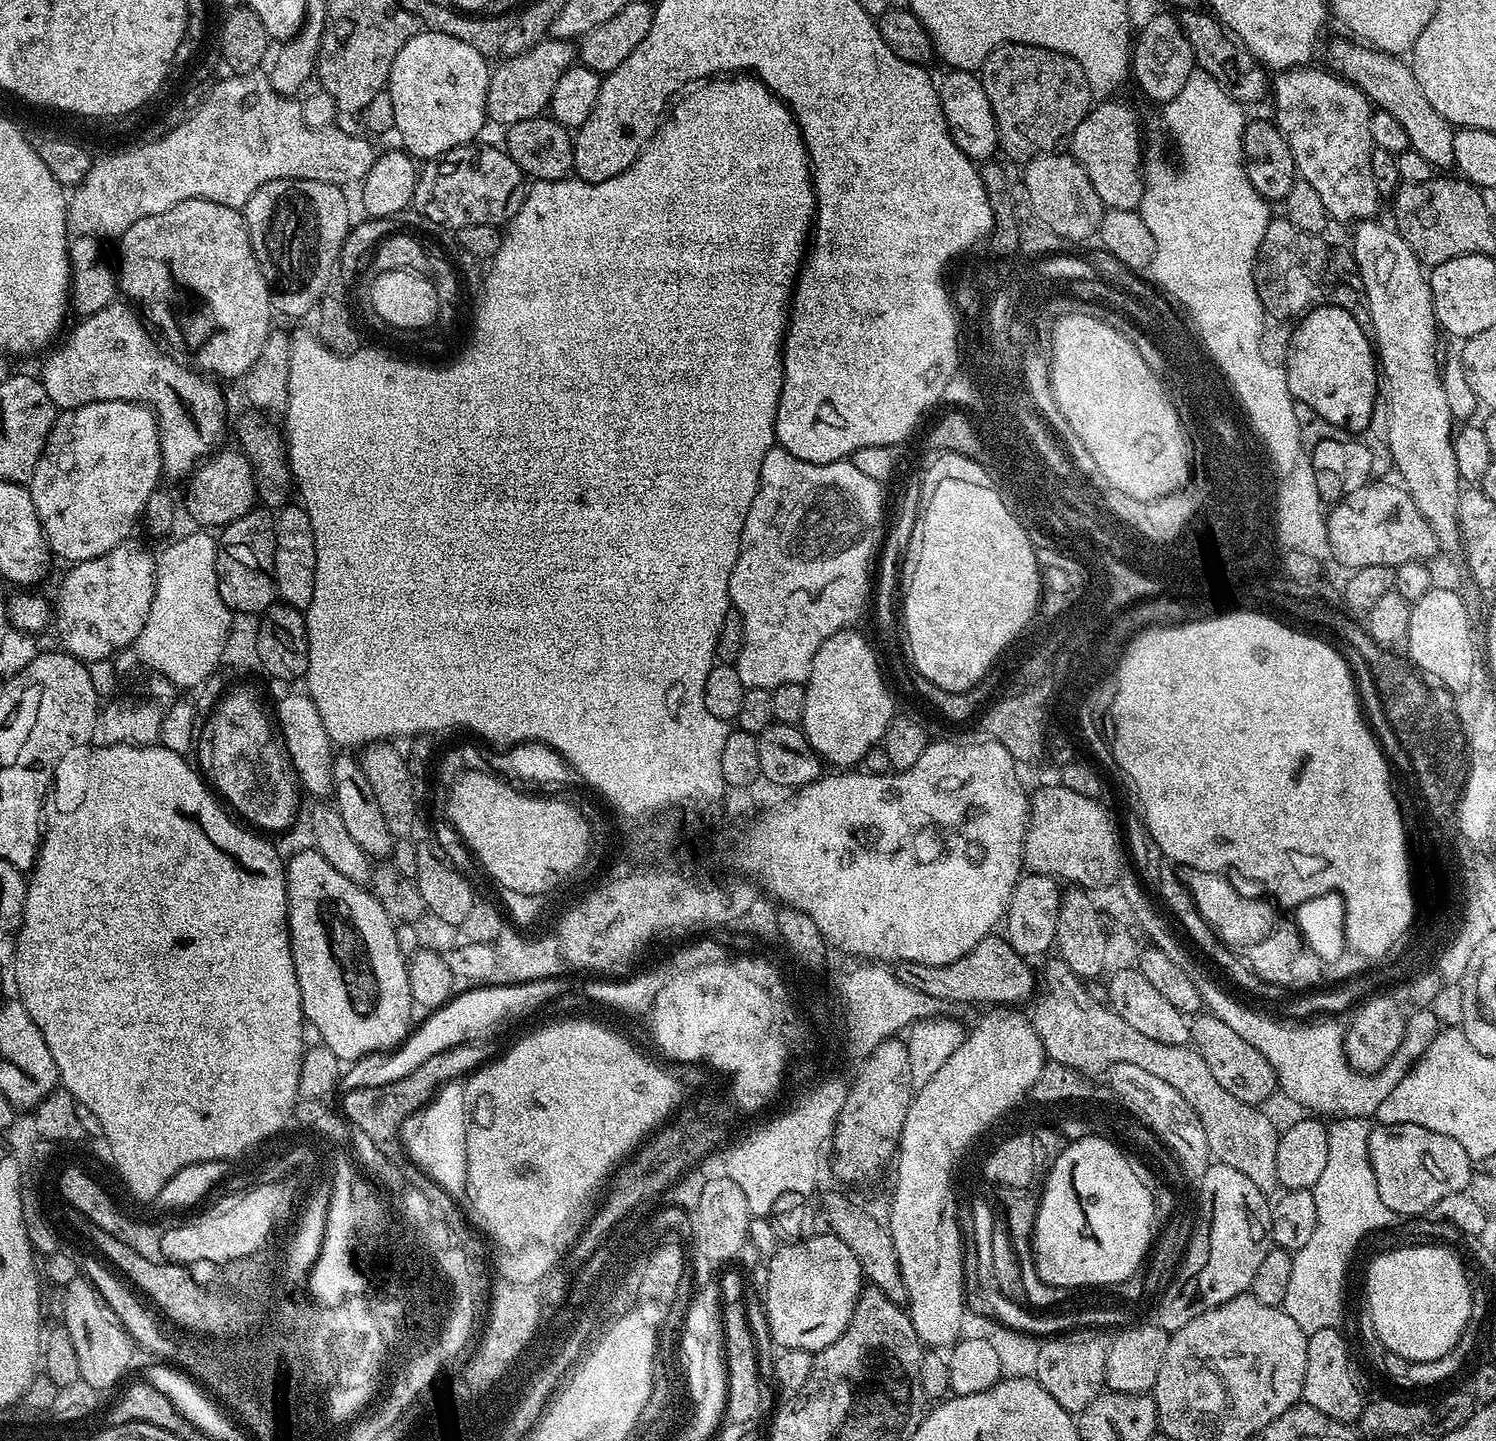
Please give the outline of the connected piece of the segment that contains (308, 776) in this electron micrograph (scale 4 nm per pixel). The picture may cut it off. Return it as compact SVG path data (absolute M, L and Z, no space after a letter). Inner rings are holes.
M306 694L300 696L284 696L276 708L275 719L278 721L278 732L282 743L292 760L292 765L298 777L298 783L305 793L312 798L324 798L333 791L332 762L334 745L326 734L326 726L322 726L322 718L318 714L318 706Z

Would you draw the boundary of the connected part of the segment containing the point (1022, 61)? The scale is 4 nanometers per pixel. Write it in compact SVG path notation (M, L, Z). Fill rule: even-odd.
M1000 44L978 70L996 119L999 147L1012 160L1051 156L1069 143L1078 122L1094 107L1094 93L1082 66L1060 52L1029 44Z

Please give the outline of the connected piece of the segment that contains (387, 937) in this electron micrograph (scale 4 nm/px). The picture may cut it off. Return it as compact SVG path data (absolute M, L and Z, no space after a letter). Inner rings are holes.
M308 846L305 852L296 852L286 864L286 875L288 878L288 943L292 946L292 957L294 958L294 970L298 978L300 987L300 997L304 1007L304 1019L315 1026L318 1026L319 1033L322 1034L324 1044L342 1062L353 1062L372 1053L387 1053L394 1050L403 1040L408 1037L410 1029L413 1027L412 1012L414 1005L410 994L410 982L408 981L408 966L402 951L398 950L398 943L395 937L396 924L382 910L378 898L373 896L367 887L350 882L346 874L340 874L322 858L322 854L317 852L315 847Z

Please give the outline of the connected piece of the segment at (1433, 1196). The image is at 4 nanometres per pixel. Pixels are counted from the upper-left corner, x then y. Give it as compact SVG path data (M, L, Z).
M1376 1124L1368 1134L1368 1153L1374 1182L1378 1182L1378 1195L1382 1197L1382 1203L1400 1218L1431 1213L1433 1206L1442 1202L1446 1194L1465 1191L1474 1175L1474 1161L1458 1142L1454 1142L1454 1138L1446 1138L1446 1134L1426 1130L1426 1126L1417 1124Z

